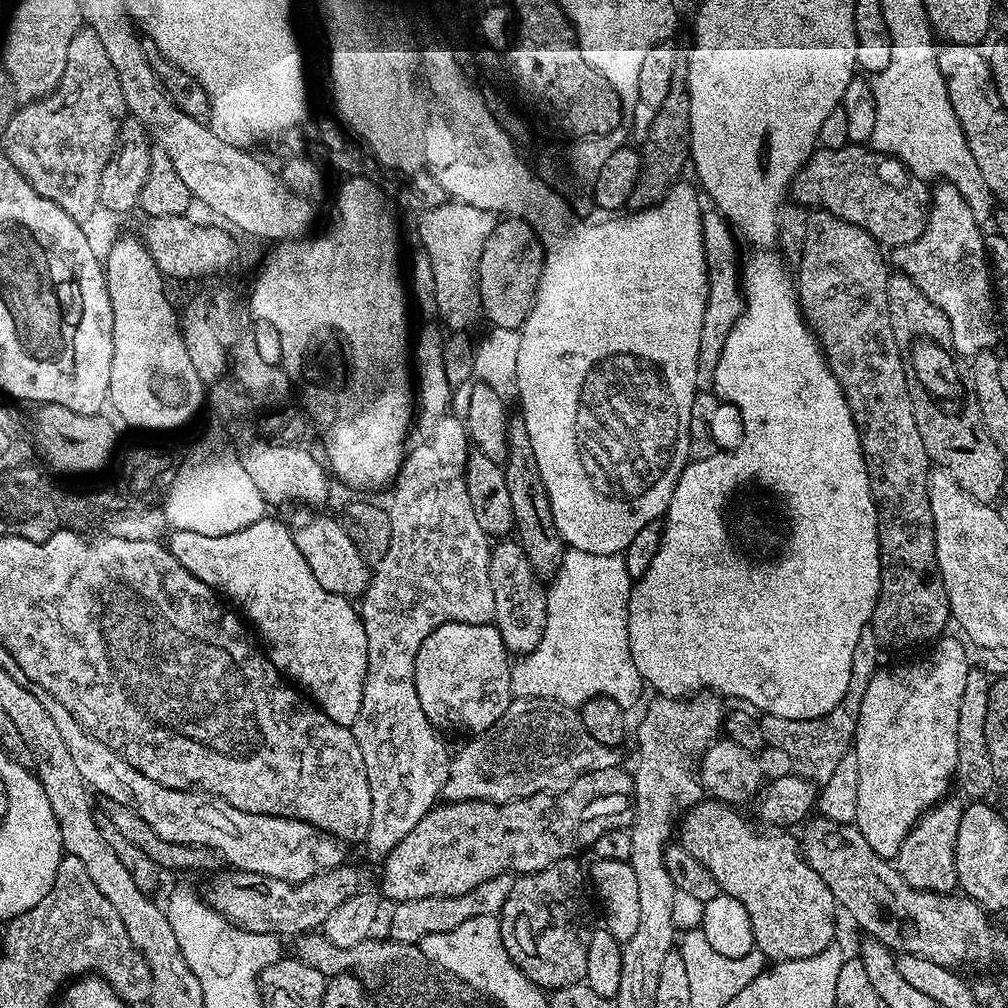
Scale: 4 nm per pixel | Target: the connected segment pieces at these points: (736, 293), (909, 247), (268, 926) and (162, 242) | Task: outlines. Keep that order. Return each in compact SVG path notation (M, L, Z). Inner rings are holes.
M719 214L713 217L712 224L710 220L710 234L705 235L704 238L704 247L708 254L708 306L702 326L700 361L698 362L699 379L704 382L711 381L723 352L724 343L736 324L736 319L744 313L742 276L738 271L738 264L736 268L736 256L732 253L738 240L725 217Z
M940 182L935 185L932 192L932 203L928 209L928 225L924 227L923 234L914 241L913 244L907 244L901 248L895 249L890 256L891 263L895 265L899 271L910 278L910 282L914 282L914 286L918 286L918 290L922 290L922 294L926 294L926 298L930 298L930 302L934 302L934 306L938 306L938 310L942 310L946 314L946 318L952 324L952 347L957 356L961 358L971 358L977 356L979 352L989 351L993 347L992 343L996 340L996 308L997 301L994 299L994 280L990 275L990 258L986 253L986 245L984 243L984 232L978 226L978 222L972 213L973 205L968 204L962 198L962 194L951 182Z
M351 862L326 870L306 882L291 884L282 878L266 878L262 874L250 874L235 870L224 870L211 877L206 899L215 912L220 912L231 924L254 934L272 934L277 938L305 934L323 929L326 918L334 914L342 902L361 891L360 872Z
M187 215L166 218L154 216L147 221L148 225L142 233L144 245L154 258L160 275L169 281L200 280L203 276L224 272L231 266L232 255L236 252L236 244L232 241L233 233L227 227L215 228L212 224L195 224L188 219Z

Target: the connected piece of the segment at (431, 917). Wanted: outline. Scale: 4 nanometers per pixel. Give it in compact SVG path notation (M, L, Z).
M508 873L495 876L464 895L397 901L391 907L393 910L388 922L389 932L387 933L393 940L402 941L404 944L416 944L421 938L428 937L430 934L449 932L454 927L469 921L470 918L499 915L502 906L510 896L514 880L515 877Z

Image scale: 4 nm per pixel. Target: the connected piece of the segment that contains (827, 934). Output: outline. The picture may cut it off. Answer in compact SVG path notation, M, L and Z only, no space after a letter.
M715 798L701 799L679 821L679 845L688 850L713 875L723 895L738 898L738 902L746 906L746 914L750 914L750 926L754 930L755 951L761 952L772 962L797 960L818 954L837 939L838 905L834 894L830 894L830 886L826 886L826 882L822 882L822 878L814 874L812 867L804 861L795 835L792 837L792 834L784 830L756 832L757 825L751 819L748 821L740 812L743 811Z

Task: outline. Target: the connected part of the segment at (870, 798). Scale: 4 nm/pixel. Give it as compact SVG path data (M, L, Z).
M941 635L927 649L929 652L917 660L892 664L889 668L877 667L866 686L866 694L862 694L862 710L858 714L854 741L854 751L858 758L858 814L854 823L862 838L870 842L874 854L883 860L895 858L916 821L949 795L948 780L950 784L956 775L958 706L962 702L962 690L966 690L970 661L965 641L955 640L948 635Z

